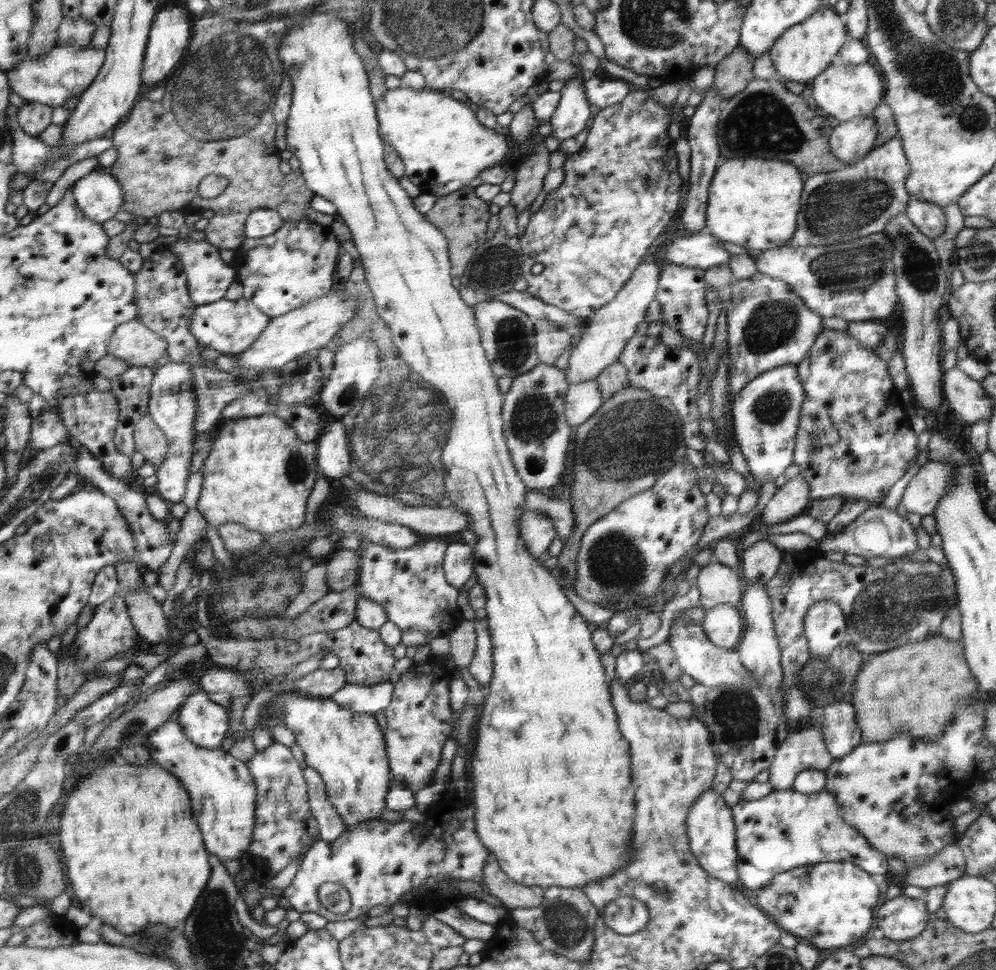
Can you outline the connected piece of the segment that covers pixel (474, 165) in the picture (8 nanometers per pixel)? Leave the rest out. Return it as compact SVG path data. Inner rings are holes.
M398 86L387 90L383 97L377 100L377 119L380 121L381 139L385 140L398 153L405 164L405 175L422 193L432 194L442 198L453 194L464 186L468 186L484 169L498 165L498 162L508 154L508 140L498 134L494 128L486 128L481 121L476 120L474 112L466 103L444 96L436 89L415 89Z

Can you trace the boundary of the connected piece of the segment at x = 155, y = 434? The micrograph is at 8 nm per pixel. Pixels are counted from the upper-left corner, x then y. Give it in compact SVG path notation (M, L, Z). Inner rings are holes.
M146 414L135 425L133 433L135 451L144 456L145 463L160 467L169 455L169 441L161 428L154 424L150 414Z

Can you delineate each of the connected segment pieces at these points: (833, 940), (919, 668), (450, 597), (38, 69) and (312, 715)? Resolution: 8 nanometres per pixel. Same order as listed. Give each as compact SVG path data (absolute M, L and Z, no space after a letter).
M832 862L806 864L777 875L766 887L758 891L758 908L778 923L780 928L788 930L798 940L820 949L843 950L855 944L870 930L873 924L872 912L880 896L879 880L852 862Z
M937 633L922 642L912 642L886 652L867 653L862 670L858 670L851 690L850 703L857 710L857 725L864 743L879 743L894 735L910 735L921 741L937 741L958 709L966 708L979 692L978 683L970 673L963 643L948 640Z
M439 537L425 544L392 550L370 539L360 539L361 594L385 608L389 622L401 630L401 643L407 647L429 644L439 635L446 636L463 619L456 605L457 588L446 580L443 571L448 545Z
M91 45L72 48L70 46L55 47L44 55L26 57L13 70L6 72L11 92L16 92L26 101L39 102L51 107L63 106L71 98L84 94L93 84L99 71L104 66L105 50L96 50Z
M290 690L276 692L275 699L262 706L262 711L268 706L275 707L288 728L296 738L296 744L302 748L308 767L315 768L323 778L330 804L336 809L345 824L345 831L355 828L357 824L373 818L380 819L380 814L386 806L389 794L390 771L388 770L387 742L384 742L385 732L378 728L376 718L371 714L354 712L352 709L342 708L329 697L310 698L300 696Z

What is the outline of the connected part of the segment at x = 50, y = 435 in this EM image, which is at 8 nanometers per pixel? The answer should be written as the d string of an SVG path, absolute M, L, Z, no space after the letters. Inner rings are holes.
M56 409L49 412L42 412L32 422L27 453L35 453L42 449L56 446L58 443L64 443L68 437L69 433L66 431L62 417L60 417Z

